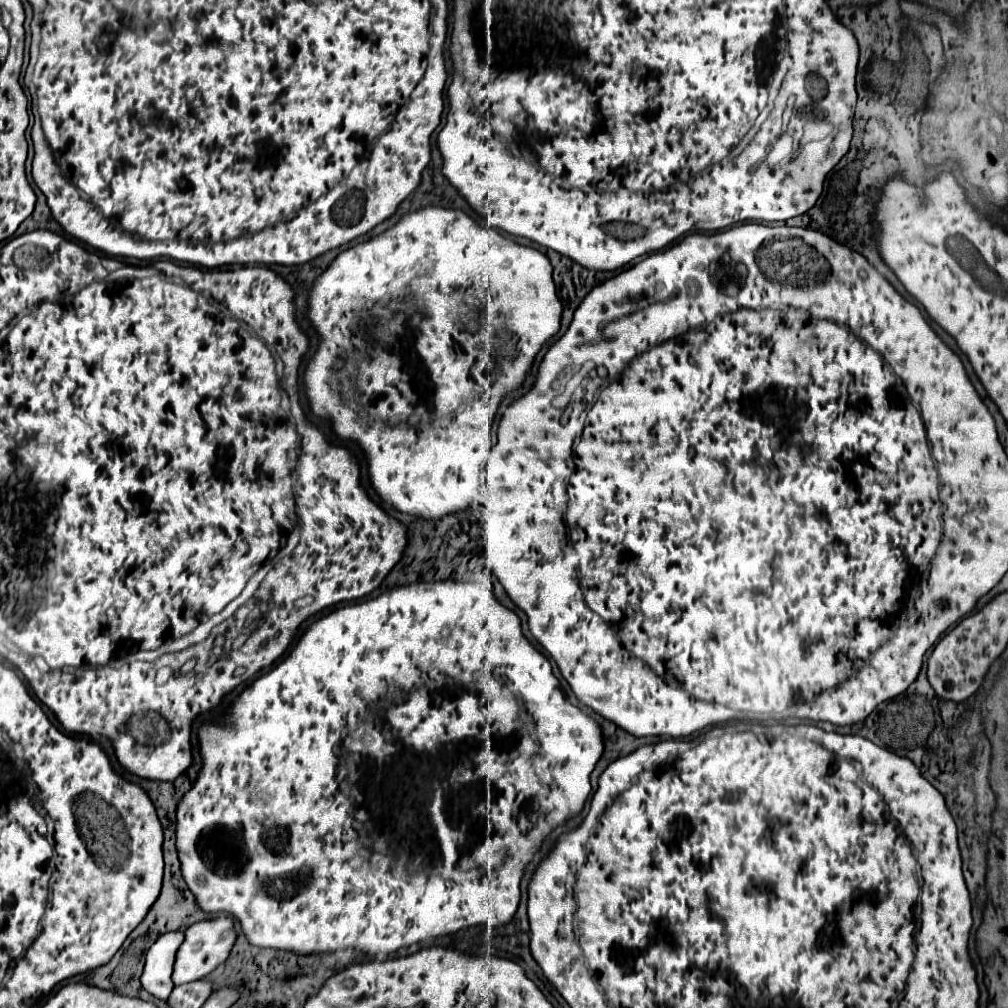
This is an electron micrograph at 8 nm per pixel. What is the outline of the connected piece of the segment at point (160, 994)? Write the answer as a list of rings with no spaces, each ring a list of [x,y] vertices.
[[[180,931],[164,933],[146,951],[146,963],[144,963],[144,973],[140,977],[140,983],[156,999],[168,999],[168,995],[174,989],[170,977],[172,977],[176,951],[182,945],[182,941],[184,941],[184,933]]]

